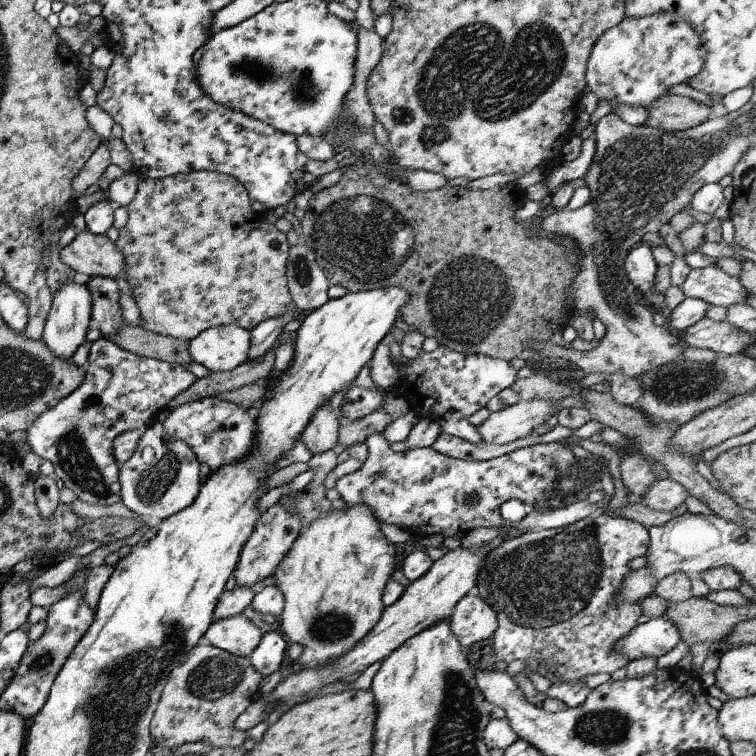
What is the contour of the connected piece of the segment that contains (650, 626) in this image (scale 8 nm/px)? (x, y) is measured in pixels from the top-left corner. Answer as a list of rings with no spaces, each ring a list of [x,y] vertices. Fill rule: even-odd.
[[[656,617],[636,624],[626,635],[620,636],[612,648],[628,662],[641,657],[653,657],[657,660],[675,648],[679,641],[675,625],[665,617]]]

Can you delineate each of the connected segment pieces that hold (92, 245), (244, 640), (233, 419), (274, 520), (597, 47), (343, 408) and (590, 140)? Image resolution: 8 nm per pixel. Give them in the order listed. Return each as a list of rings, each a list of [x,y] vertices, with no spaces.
[[[85,228],[58,251],[60,261],[75,272],[82,272],[89,277],[103,275],[111,279],[114,276],[124,278],[122,276],[124,262],[121,253],[104,234],[91,234]]]
[[[239,614],[212,622],[204,632],[203,641],[235,656],[247,657],[261,637],[259,628]]]
[[[218,396],[183,403],[169,410],[161,422],[164,439],[182,440],[193,451],[199,464],[203,462],[210,471],[214,471],[224,464],[242,459],[254,447],[255,425],[251,412]]]
[[[278,501],[261,513],[256,520],[254,531],[241,549],[236,567],[233,569],[235,586],[252,589],[255,588],[257,582],[265,580],[267,576],[272,576],[299,532],[301,532],[299,519],[286,513]]]
[[[678,14],[624,17],[595,41],[584,72],[586,90],[598,99],[608,100],[612,108],[620,103],[647,108],[673,84],[694,77],[703,61],[698,33]]]
[[[351,384],[340,401],[340,414],[354,421],[381,408],[384,398],[385,396],[380,396],[378,391],[355,387]]]
[[[591,134],[582,140],[580,155],[571,162],[559,163],[556,168],[544,176],[546,190],[553,192],[561,183],[568,183],[570,180],[584,178],[587,167],[595,152],[594,135]]]

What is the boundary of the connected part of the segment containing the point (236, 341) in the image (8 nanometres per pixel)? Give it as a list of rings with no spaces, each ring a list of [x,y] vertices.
[[[219,325],[202,330],[189,342],[190,360],[210,372],[233,370],[246,361],[249,331],[235,325]]]

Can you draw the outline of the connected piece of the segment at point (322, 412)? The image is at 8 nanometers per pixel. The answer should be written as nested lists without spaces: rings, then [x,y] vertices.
[[[328,401],[313,413],[298,439],[305,444],[312,455],[321,454],[337,444],[339,427],[337,419],[331,413]]]

